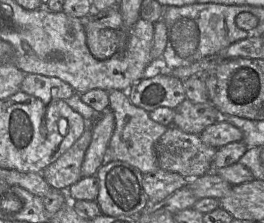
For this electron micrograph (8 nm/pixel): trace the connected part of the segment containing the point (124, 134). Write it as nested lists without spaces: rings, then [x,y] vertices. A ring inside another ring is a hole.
[[[111,90],[109,93],[109,109],[114,114],[115,130],[106,150],[105,163],[122,161],[138,169],[143,175],[155,172],[158,167],[155,144],[166,132],[167,126],[159,124],[149,117],[145,110],[133,105],[127,92]]]

